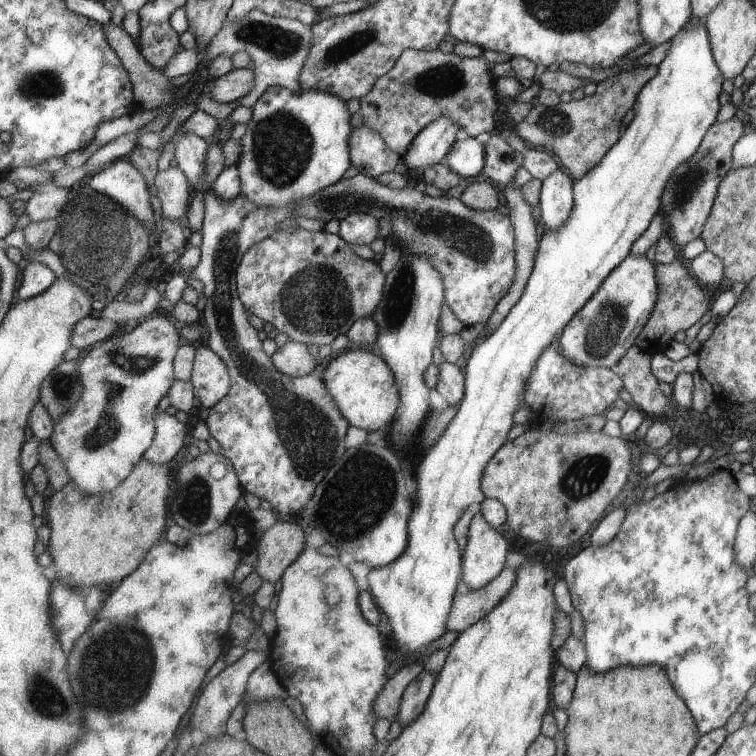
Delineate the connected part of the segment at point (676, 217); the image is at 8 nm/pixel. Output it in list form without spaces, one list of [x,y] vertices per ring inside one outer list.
[[[738,117],[723,123],[714,123],[707,132],[706,138],[700,143],[696,154],[682,164],[676,170],[674,178],[668,182],[666,194],[663,196],[665,222],[668,218],[668,222],[670,222],[670,230],[668,230],[670,235],[668,234],[668,236],[673,240],[679,252],[684,250],[688,242],[702,235],[707,219],[714,210],[719,184],[732,169],[732,146],[743,138],[744,133],[744,126],[742,126],[742,122],[738,122]]]

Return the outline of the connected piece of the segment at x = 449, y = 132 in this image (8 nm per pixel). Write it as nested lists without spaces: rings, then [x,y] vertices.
[[[450,118],[436,119],[419,132],[418,138],[402,158],[409,169],[426,170],[429,166],[443,163],[461,136],[459,126]]]

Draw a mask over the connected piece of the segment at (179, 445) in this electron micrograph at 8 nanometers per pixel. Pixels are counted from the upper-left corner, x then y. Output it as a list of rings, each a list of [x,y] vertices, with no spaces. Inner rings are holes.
[[[156,410],[155,438],[145,457],[153,463],[164,464],[184,452],[188,444],[185,424],[167,410]]]

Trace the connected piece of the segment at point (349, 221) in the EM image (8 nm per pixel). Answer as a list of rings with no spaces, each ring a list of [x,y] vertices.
[[[352,213],[340,221],[338,235],[351,246],[371,245],[380,237],[379,220],[370,213]]]

